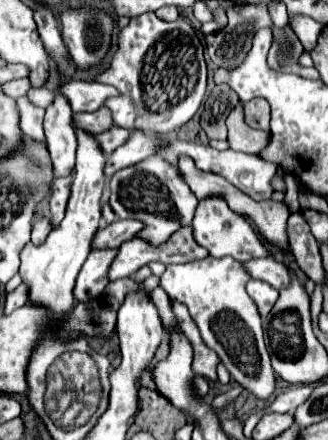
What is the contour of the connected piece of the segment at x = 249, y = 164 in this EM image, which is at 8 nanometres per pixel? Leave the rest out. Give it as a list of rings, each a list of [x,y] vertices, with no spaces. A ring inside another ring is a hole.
[[[167,139],[167,145],[159,147],[157,155],[161,155],[165,161],[169,161],[177,173],[181,175],[177,161],[181,155],[189,155],[195,161],[195,167],[199,171],[209,171],[209,173],[217,173],[221,177],[225,177],[229,183],[233,183],[237,189],[241,189],[243,193],[249,193],[253,199],[271,199],[273,187],[271,187],[271,177],[277,173],[277,165],[263,161],[257,155],[249,155],[249,153],[237,153],[237,151],[217,151],[213,147],[205,147],[199,143],[191,143],[191,141],[181,141],[181,139]]]

